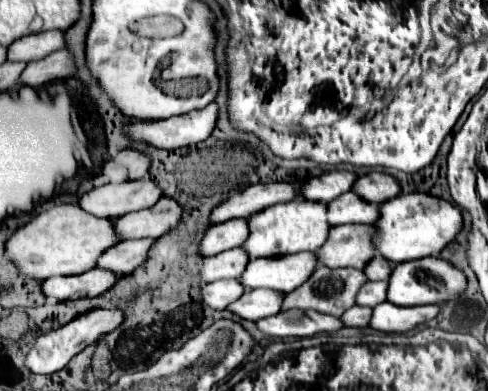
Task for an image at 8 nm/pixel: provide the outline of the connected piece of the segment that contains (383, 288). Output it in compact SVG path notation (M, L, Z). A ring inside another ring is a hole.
M367 282L357 294L357 304L373 308L387 300L385 294L387 294L387 282Z

